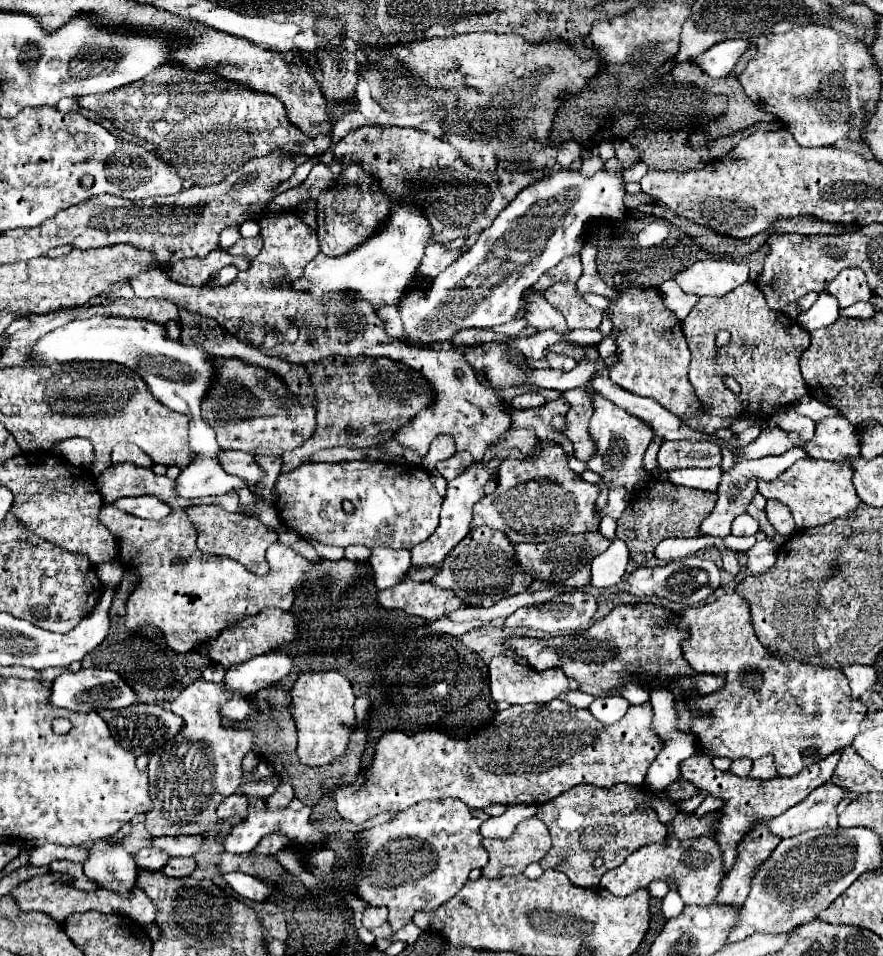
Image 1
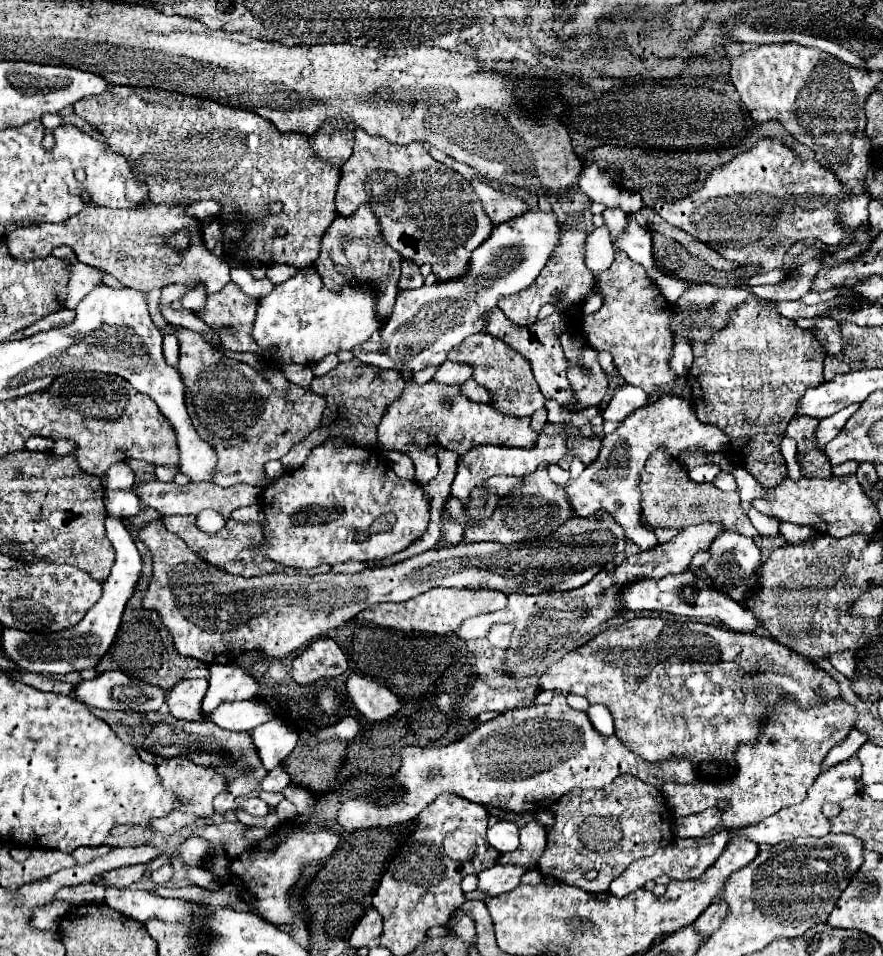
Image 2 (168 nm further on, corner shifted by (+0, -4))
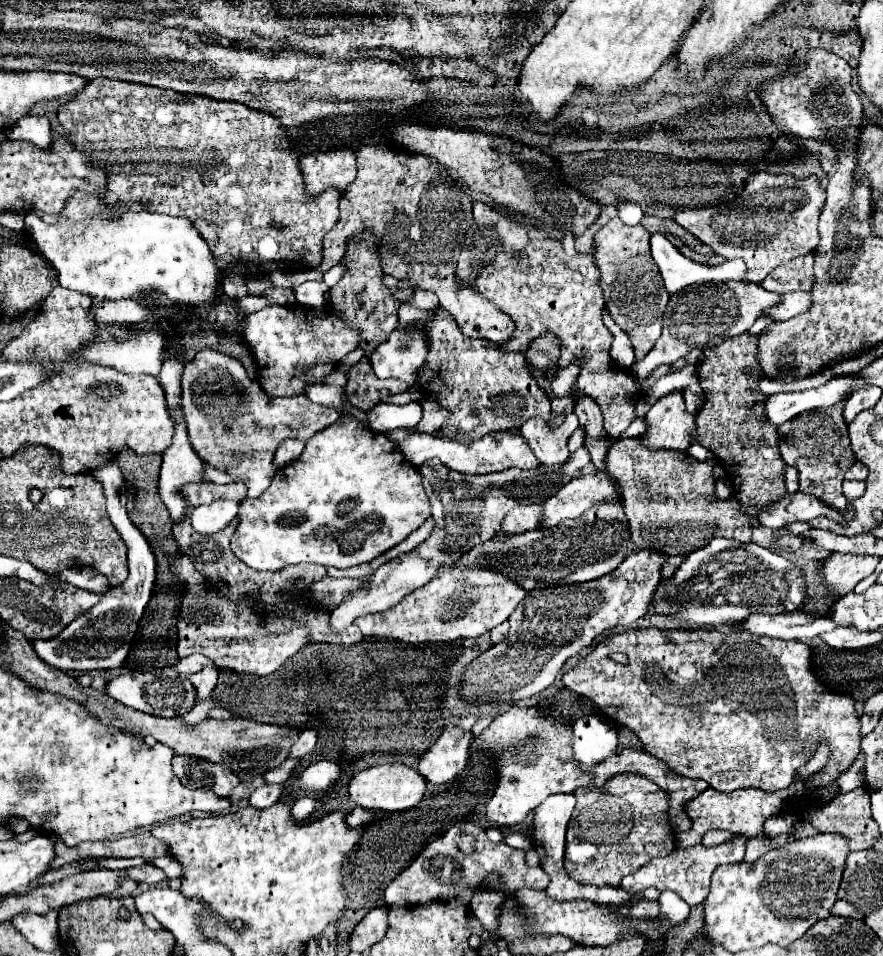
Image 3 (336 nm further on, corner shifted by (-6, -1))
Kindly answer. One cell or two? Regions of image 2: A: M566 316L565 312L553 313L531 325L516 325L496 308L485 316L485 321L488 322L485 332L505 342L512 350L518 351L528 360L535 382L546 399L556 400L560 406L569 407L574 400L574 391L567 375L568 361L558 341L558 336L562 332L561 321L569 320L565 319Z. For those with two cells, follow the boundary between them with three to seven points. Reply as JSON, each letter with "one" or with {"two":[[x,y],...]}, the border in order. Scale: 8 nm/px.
{"A":"one"}

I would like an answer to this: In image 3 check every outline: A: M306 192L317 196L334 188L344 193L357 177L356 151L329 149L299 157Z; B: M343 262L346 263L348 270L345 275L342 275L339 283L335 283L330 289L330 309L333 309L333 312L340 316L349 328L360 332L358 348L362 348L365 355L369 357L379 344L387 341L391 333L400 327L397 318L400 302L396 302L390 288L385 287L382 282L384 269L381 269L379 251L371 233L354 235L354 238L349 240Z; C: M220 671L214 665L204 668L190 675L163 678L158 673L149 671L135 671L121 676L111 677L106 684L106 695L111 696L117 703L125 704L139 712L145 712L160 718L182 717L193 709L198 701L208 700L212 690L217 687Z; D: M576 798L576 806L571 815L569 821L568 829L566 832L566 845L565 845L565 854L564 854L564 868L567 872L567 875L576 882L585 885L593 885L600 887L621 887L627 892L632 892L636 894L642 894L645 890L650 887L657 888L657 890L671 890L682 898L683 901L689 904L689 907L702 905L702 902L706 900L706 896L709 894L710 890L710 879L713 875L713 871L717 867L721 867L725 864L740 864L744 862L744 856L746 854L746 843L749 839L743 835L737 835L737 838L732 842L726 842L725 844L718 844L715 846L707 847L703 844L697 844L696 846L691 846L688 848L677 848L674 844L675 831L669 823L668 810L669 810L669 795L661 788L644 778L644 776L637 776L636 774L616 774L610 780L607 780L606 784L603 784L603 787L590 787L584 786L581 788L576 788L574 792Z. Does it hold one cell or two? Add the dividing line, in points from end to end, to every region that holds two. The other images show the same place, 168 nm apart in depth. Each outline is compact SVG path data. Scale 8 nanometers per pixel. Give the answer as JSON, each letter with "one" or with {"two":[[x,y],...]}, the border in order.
{"A":"one","B":"one","C":{"two":[[188,675],[187,678],[195,689],[198,700]]},"D":{"two":[[675,846],[667,855],[650,859],[642,866],[628,873],[620,881],[620,886]]}}

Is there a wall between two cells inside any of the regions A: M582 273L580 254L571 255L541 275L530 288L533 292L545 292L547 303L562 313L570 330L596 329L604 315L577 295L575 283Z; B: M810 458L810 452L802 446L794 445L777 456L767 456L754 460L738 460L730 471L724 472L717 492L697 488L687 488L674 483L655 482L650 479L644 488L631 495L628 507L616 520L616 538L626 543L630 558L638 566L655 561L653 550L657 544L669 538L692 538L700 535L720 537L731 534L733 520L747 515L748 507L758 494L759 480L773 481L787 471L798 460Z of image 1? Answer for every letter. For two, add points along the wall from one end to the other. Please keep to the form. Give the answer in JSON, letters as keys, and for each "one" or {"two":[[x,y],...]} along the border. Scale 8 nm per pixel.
{"A":{"two":[[574,283],[569,280],[558,280],[553,282],[545,291]]},"B":{"two":[[717,492],[717,497],[710,513],[698,526],[699,534]]}}

